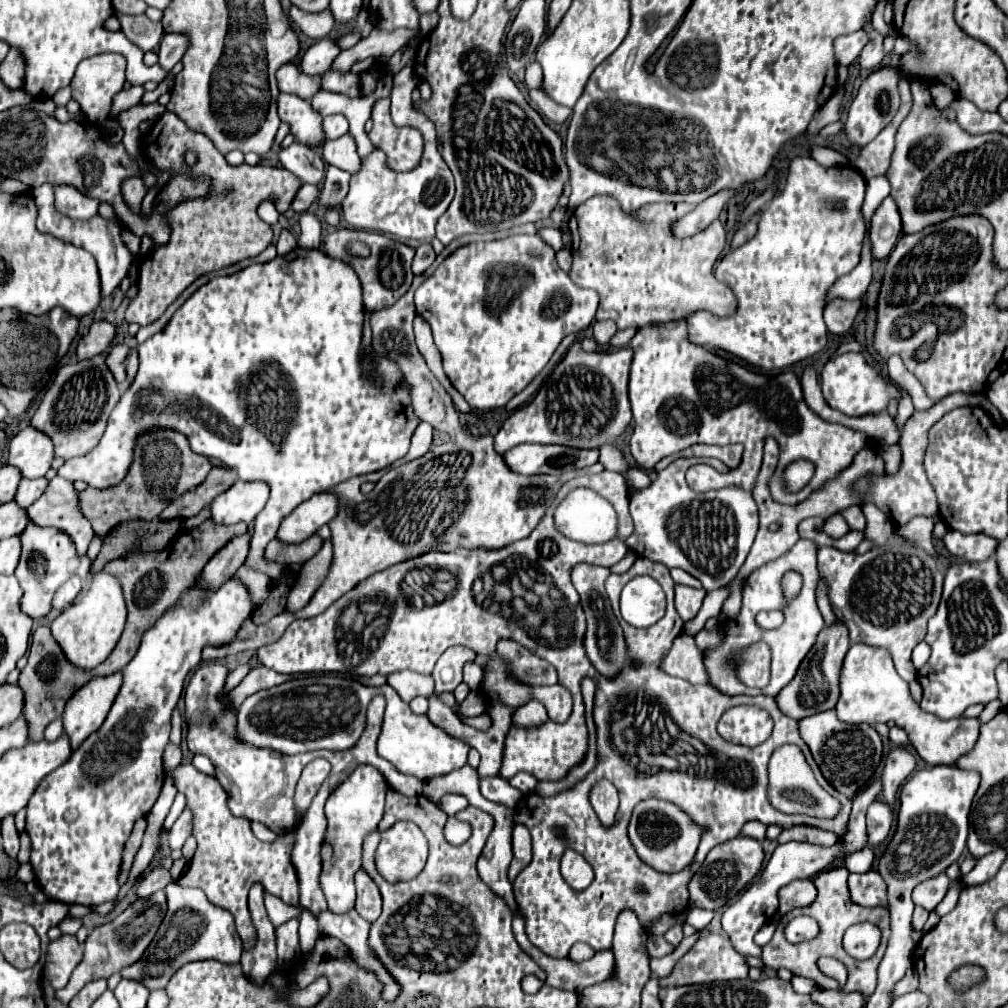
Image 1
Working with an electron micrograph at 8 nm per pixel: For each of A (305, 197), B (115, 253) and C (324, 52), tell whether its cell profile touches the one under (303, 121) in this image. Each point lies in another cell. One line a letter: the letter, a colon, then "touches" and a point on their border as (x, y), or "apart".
A: apart
B: apart
C: apart

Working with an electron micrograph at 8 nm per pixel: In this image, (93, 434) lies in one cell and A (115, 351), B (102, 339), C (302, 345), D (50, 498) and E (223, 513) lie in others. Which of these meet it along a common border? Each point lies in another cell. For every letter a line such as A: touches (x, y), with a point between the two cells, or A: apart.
A: touches (111, 373)
B: touches (86, 358)
C: touches (103, 431)
D: apart
E: apart

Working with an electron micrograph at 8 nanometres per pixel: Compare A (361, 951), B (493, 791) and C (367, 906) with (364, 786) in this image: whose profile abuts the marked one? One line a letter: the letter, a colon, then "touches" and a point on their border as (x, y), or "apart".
A: touches (340, 914)
B: apart
C: touches (355, 888)

